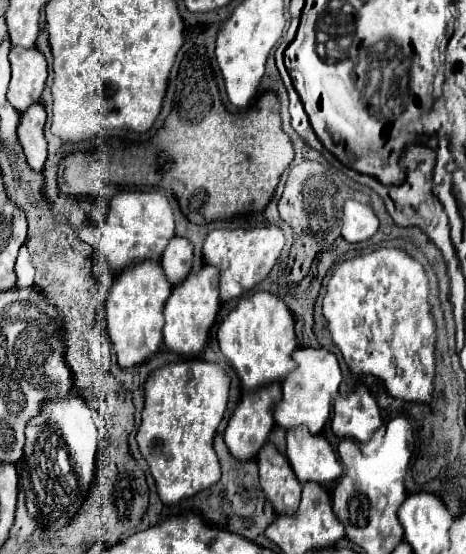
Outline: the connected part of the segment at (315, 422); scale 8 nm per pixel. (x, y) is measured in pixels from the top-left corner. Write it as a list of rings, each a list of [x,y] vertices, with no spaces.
[[[311,347],[295,349],[293,359],[299,363],[299,367],[291,371],[283,381],[283,401],[277,405],[277,411],[273,413],[275,421],[285,429],[305,425],[311,433],[319,433],[331,415],[331,401],[337,395],[343,379],[339,361],[335,353]]]

